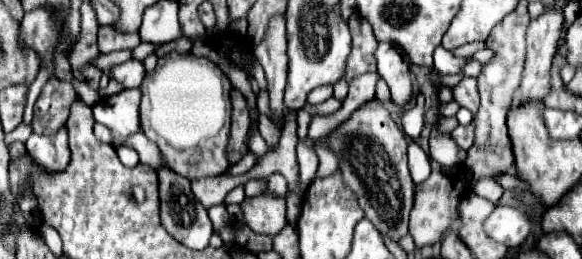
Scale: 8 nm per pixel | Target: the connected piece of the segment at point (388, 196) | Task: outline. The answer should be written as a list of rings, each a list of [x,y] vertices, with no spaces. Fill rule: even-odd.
[[[376,99],[364,103],[330,133],[328,149],[336,153],[342,181],[358,195],[366,219],[394,241],[404,237],[408,233],[408,215],[414,201],[414,183],[406,159],[408,139],[388,109]]]

